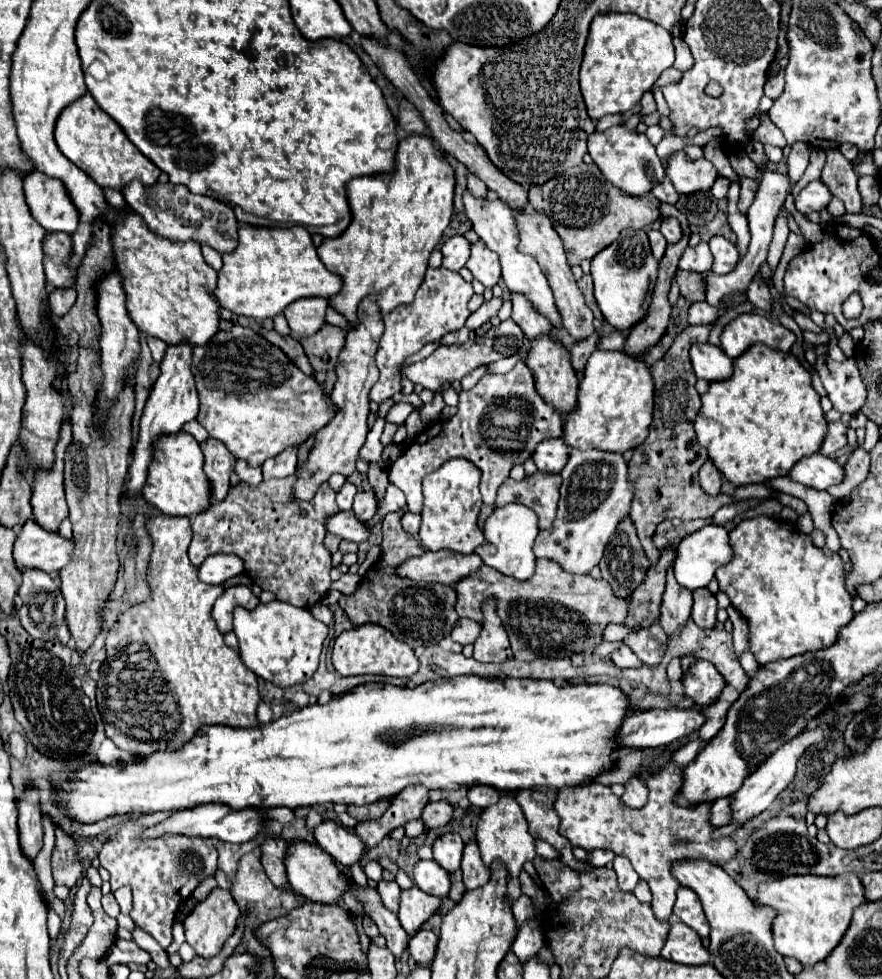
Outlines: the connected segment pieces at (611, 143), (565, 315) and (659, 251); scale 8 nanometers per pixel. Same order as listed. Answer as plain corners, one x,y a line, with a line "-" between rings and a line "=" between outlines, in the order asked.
624,125
610,127
602,133
594,131
592,137
588,137
588,153
600,167
604,177
624,193
644,195
664,179
664,169
660,157
656,155
654,145
648,141
644,133
628,131
=
520,211
516,213
516,221
518,221
518,231
520,231
520,251
522,253
528,253
532,255
540,269
544,271
546,279
548,279
548,285
554,293
554,303
556,303
556,309
562,317
562,327
576,339
576,341
584,341
588,339
592,333
595,332
595,327
592,325
592,311
590,307
586,305
584,301
584,295
582,291
578,289
576,285
576,279
572,277
570,273
570,265
566,261
566,253
564,253
564,247
560,243
560,237
558,233
552,229
552,221
548,217
544,217
542,213
538,211
=
652,229
652,231
648,231
648,239
650,239
650,247
652,247
654,257
660,261
662,255
664,255
664,249
666,249
666,245
668,245
666,239
664,239
664,235
662,235
660,231

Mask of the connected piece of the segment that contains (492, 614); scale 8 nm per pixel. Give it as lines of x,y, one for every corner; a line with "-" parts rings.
494,601
484,603
482,633
474,643
474,659
480,663
504,663
512,657
508,635
496,615

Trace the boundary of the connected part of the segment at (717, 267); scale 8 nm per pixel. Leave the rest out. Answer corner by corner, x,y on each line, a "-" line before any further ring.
712,237
710,239
710,251
714,255
712,271
718,273
718,275
730,273
738,265
738,261
740,261
740,253
738,253
736,245
730,243
724,237

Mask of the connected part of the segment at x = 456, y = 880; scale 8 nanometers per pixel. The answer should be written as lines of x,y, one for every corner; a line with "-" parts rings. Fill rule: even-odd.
456,871
456,873
452,873
450,877
452,877
452,887
450,887
448,897
450,897
454,903
458,903
458,901
462,899
464,891
466,891
466,887
464,887
464,883
462,883
462,871

